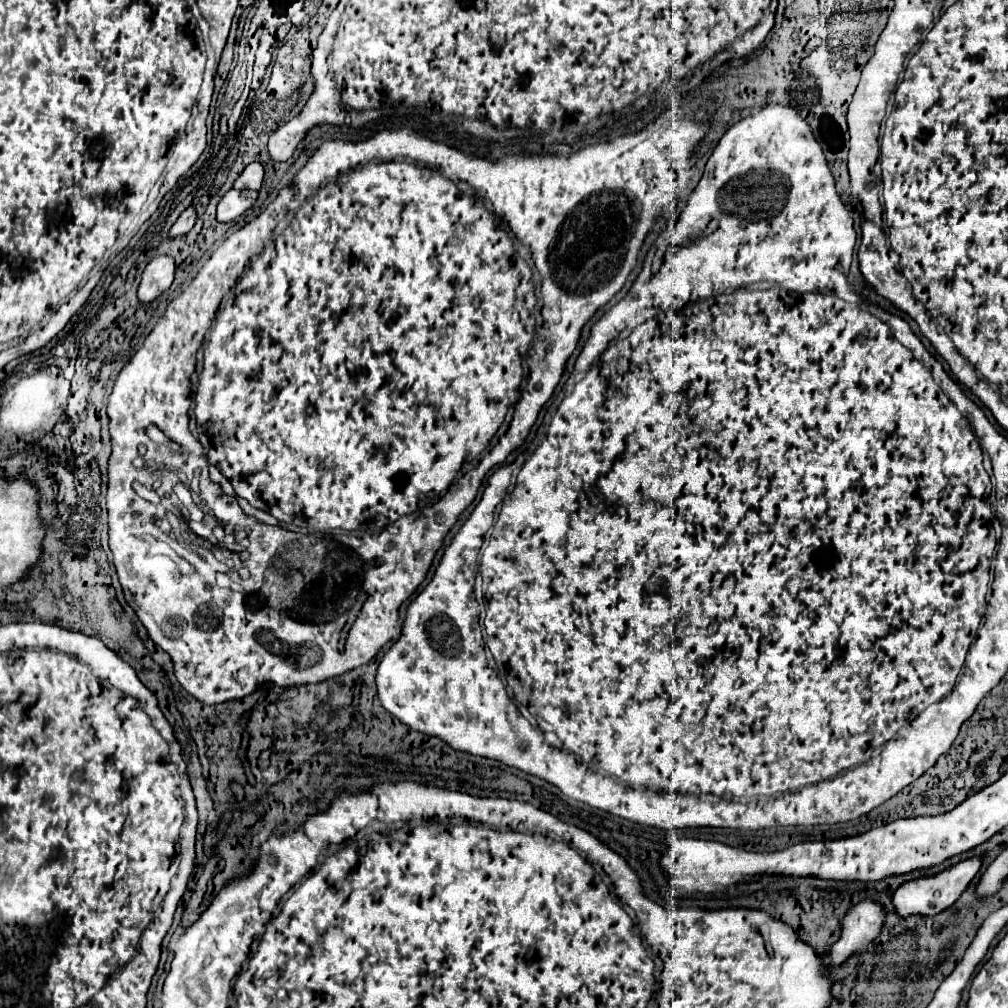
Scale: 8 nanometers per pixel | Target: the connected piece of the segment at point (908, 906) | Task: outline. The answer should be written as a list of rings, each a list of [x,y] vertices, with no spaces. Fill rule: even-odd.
[[[972,856],[972,858],[966,858],[966,860],[958,862],[958,864],[954,864],[954,866],[948,866],[940,874],[922,876],[922,878],[914,878],[914,880],[904,882],[894,892],[894,908],[896,908],[896,912],[900,916],[910,916],[910,914],[932,916],[932,914],[938,914],[938,912],[950,908],[960,898],[960,894],[966,890],[970,880],[978,874],[980,866],[982,866],[982,856]]]

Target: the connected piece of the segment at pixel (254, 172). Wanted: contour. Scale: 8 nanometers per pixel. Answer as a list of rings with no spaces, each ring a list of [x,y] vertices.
[[[252,162],[244,168],[244,172],[238,176],[234,188],[244,190],[244,188],[252,188],[252,190],[260,190],[264,182],[264,166],[260,162]]]

